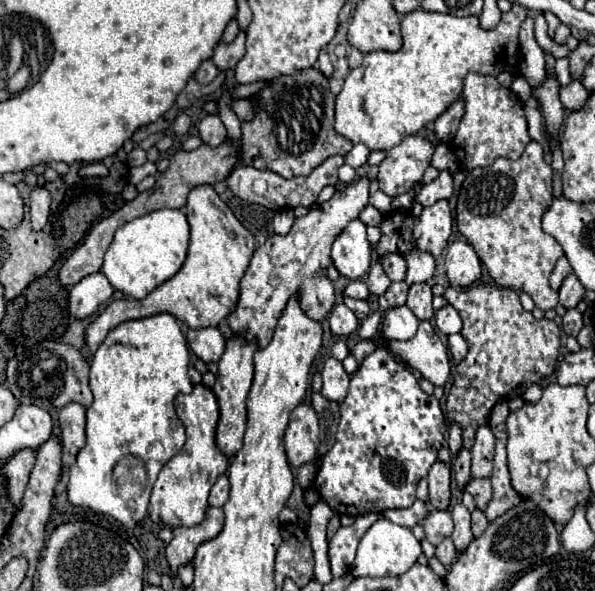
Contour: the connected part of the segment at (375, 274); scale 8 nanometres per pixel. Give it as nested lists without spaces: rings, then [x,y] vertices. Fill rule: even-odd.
[[[379,260],[379,262],[377,262],[377,264],[373,264],[373,266],[371,266],[371,270],[369,270],[367,286],[369,286],[371,294],[381,296],[381,294],[389,288],[389,284],[391,284],[391,280],[387,278],[387,274],[385,274],[385,270],[383,270],[383,264],[381,264],[381,260]]]

